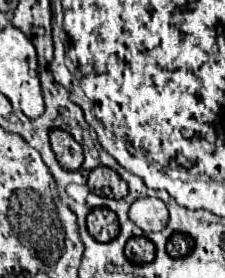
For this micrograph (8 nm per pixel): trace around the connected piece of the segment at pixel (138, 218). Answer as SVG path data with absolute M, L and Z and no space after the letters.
M144 197L130 205L130 221L144 233L156 233L168 225L168 209L160 199Z

